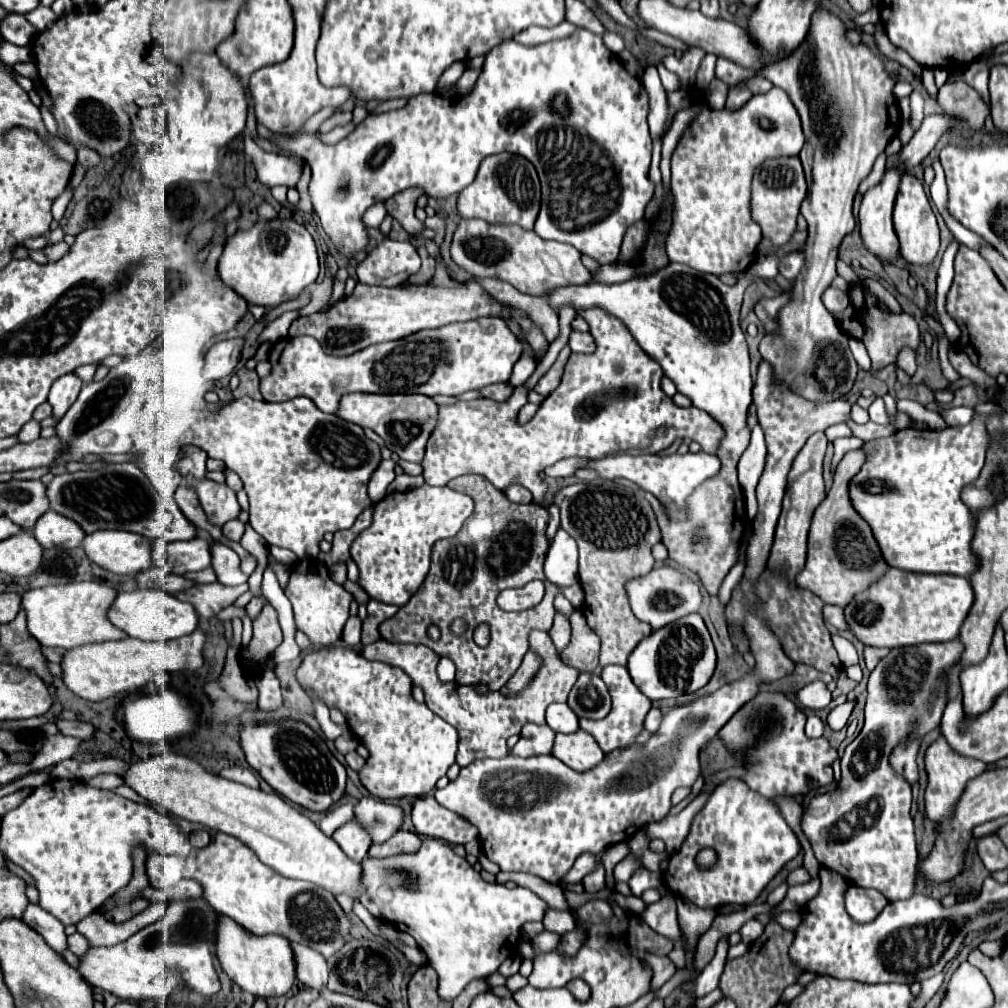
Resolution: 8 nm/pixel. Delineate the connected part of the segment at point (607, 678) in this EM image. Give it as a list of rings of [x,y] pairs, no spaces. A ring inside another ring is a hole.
[[[608,665],[608,667],[602,669],[600,677],[608,685],[608,691],[610,691],[610,697],[612,697],[612,711],[600,721],[580,719],[580,727],[584,731],[588,731],[598,741],[598,745],[604,753],[610,753],[614,749],[624,749],[624,747],[630,747],[630,745],[636,743],[636,737],[644,729],[644,717],[650,711],[650,699],[646,695],[642,695],[640,689],[632,683],[626,667]]]

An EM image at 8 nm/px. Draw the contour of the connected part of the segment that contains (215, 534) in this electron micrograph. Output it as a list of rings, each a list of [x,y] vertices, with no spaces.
[[[182,487],[176,489],[176,503],[178,503],[180,511],[188,517],[188,521],[192,521],[194,525],[200,525],[200,529],[204,529],[206,533],[210,533],[212,539],[216,539],[216,541],[220,541],[220,543],[231,547],[239,555],[240,559],[249,555],[249,553],[241,547],[240,543],[230,541],[230,539],[222,533],[222,527],[212,525],[212,523],[208,521],[208,517],[204,517],[204,509],[200,509],[200,503],[198,503],[194,491],[182,489]]]

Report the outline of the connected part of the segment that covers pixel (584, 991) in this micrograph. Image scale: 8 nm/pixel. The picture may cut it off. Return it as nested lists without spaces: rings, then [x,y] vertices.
[[[572,979],[572,981],[566,985],[566,989],[568,989],[576,999],[580,999],[580,1001],[586,1001],[586,999],[590,997],[590,987],[588,987],[588,983],[582,981],[582,979]]]

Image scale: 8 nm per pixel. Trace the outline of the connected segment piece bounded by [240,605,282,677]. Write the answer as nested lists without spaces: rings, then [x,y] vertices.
[[[266,605],[254,619],[254,637],[248,645],[248,653],[240,655],[244,673],[248,677],[256,677],[260,673],[260,661],[264,657],[270,657],[280,643],[282,643],[282,631],[278,625],[276,611],[272,605]]]

